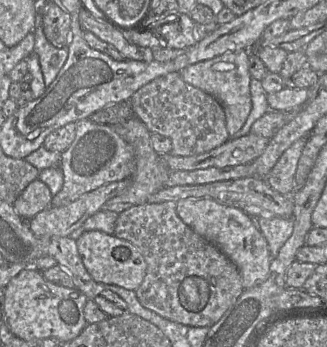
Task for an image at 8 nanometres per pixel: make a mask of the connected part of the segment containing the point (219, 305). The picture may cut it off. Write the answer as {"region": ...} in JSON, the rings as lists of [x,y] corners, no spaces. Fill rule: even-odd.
{"region":[[[166,201],[162,203],[145,203],[130,207],[118,214],[113,235],[135,245],[147,263],[145,277],[141,285],[135,290],[138,300],[143,307],[156,312],[168,320],[183,325],[192,327],[211,327],[235,304],[241,293],[244,291],[242,278],[237,266],[225,254],[223,254],[215,245],[195,233],[178,217],[176,206],[177,204],[174,201]]]}

